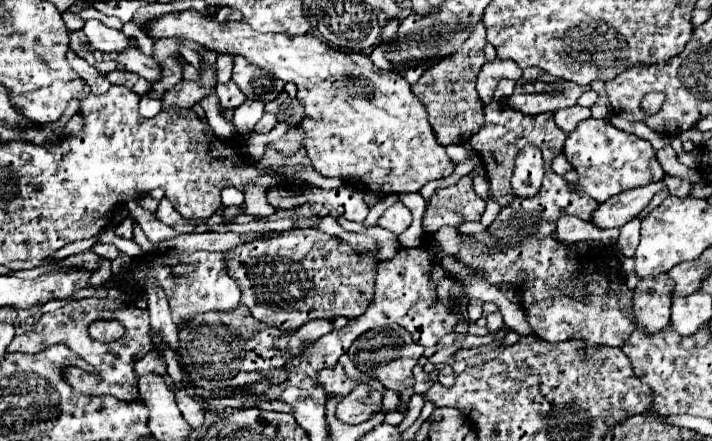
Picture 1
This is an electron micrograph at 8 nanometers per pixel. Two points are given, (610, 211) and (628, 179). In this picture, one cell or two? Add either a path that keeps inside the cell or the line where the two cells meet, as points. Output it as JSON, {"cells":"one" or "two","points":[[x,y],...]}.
{"cells":"two","points":[[599,204],[605,203],[608,199],[621,195],[626,191],[663,180]]}

